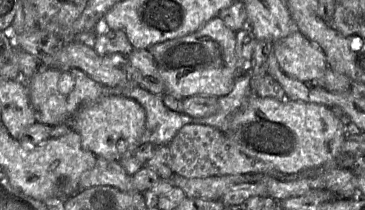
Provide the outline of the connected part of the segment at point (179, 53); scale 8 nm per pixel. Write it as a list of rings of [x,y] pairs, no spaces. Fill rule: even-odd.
[[[214,17],[197,31],[151,46],[166,94],[183,100],[201,95],[222,97],[227,95],[236,81],[236,32],[226,26],[219,17]]]

